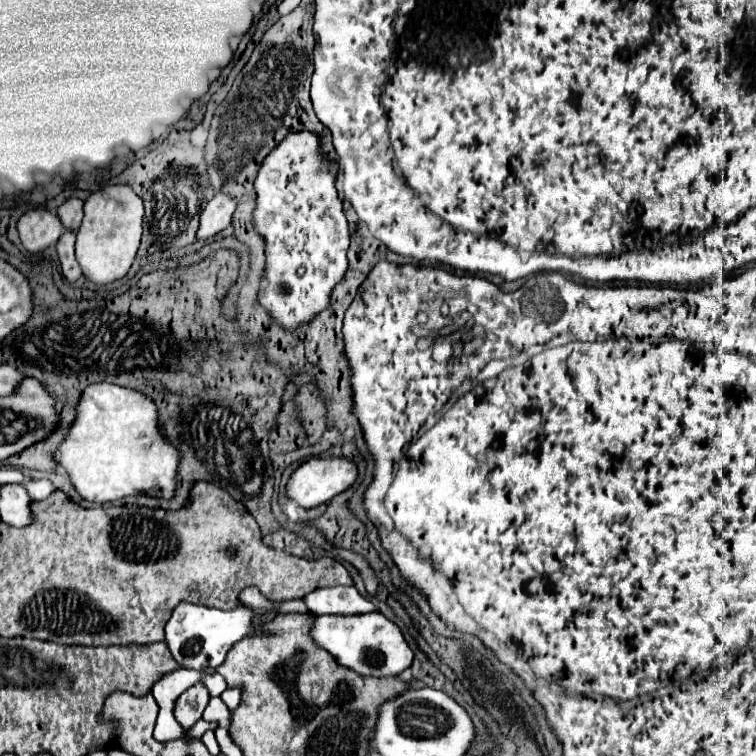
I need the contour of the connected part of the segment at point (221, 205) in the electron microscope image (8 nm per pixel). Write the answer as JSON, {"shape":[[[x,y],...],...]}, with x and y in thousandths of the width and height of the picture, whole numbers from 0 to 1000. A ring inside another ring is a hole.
{"shape":[[[288,255],[280,266],[275,266],[270,279],[265,282],[259,319],[275,319],[283,311],[288,311],[294,303],[299,303],[307,292],[310,276],[312,276],[312,266],[294,255]]]}

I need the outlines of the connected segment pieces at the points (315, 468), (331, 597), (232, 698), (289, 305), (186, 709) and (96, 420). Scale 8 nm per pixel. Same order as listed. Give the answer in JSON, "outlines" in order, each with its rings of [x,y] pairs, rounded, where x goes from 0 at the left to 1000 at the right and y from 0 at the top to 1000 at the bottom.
{"outlines":[[[[410,604],[399,615],[394,615],[394,620],[384,628],[384,634],[378,639],[378,657],[386,660],[394,671],[413,673],[426,665],[434,665],[442,655],[460,647],[468,639],[468,634],[471,634],[471,618],[466,610],[460,610],[455,604],[437,604],[437,607]]],[[[434,776],[418,779],[402,790],[402,798],[410,811],[487,811],[497,808],[495,798],[479,790],[468,776]]],[[[300,910],[291,922],[302,937],[308,940],[317,930],[319,914],[316,910]]],[[[394,173],[394,176],[381,176],[381,181],[376,181],[357,200],[357,205],[347,213],[341,231],[336,237],[339,271],[333,279],[333,300],[352,321],[349,327],[352,348],[347,364],[347,372],[352,377],[339,385],[339,398],[360,419],[360,425],[365,425],[381,440],[392,438],[402,427],[410,427],[423,411],[434,409],[439,380],[450,374],[450,369],[458,364],[460,356],[458,335],[463,327],[463,306],[452,269],[447,266],[444,231],[447,231],[447,216],[429,202],[423,181],[413,173]]],[[[257,906],[251,911],[246,911],[230,930],[230,948],[233,954],[246,964],[251,964],[265,948],[267,940],[275,933],[275,911],[270,906]]],[[[122,507],[98,536],[98,557],[87,578],[69,597],[74,626],[87,626],[111,663],[138,665],[169,655],[206,649],[225,657],[230,649],[235,597],[209,570],[206,538],[185,517],[148,507]]]]}

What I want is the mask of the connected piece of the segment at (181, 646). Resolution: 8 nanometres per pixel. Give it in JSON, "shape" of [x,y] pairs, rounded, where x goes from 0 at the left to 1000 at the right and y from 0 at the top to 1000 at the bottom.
{"shape":[[[238,798],[222,827],[220,827],[220,853],[228,864],[228,869],[233,872],[233,877],[243,885],[275,885],[275,882],[288,882],[302,861],[325,843],[333,840],[357,840],[349,829],[354,821],[349,824],[339,824],[339,811],[331,803],[310,803],[302,808],[294,806],[278,806],[270,800],[254,800],[254,798]]]}

